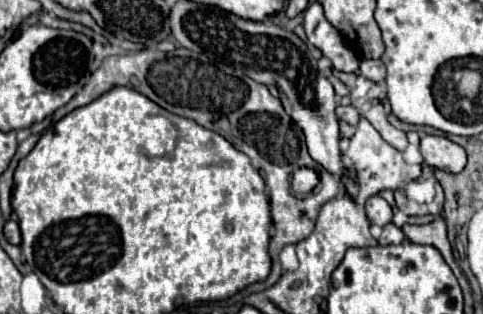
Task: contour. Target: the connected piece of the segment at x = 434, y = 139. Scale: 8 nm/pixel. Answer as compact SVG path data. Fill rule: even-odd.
M437 135L421 137L421 155L431 167L449 173L463 171L467 163L467 155L463 147L449 141L447 137L437 137Z

